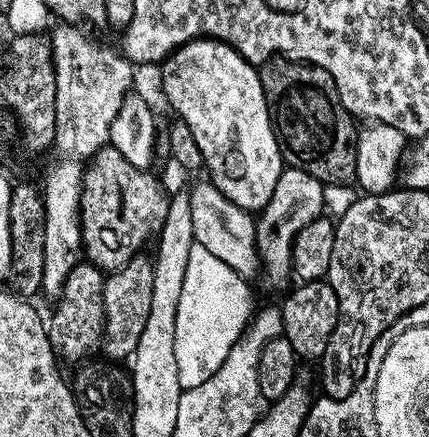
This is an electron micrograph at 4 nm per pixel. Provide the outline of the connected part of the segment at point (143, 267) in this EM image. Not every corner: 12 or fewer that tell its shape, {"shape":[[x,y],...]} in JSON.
{"shape":[[145,253],[103,284],[108,360],[136,352],[150,316],[153,259]]}

